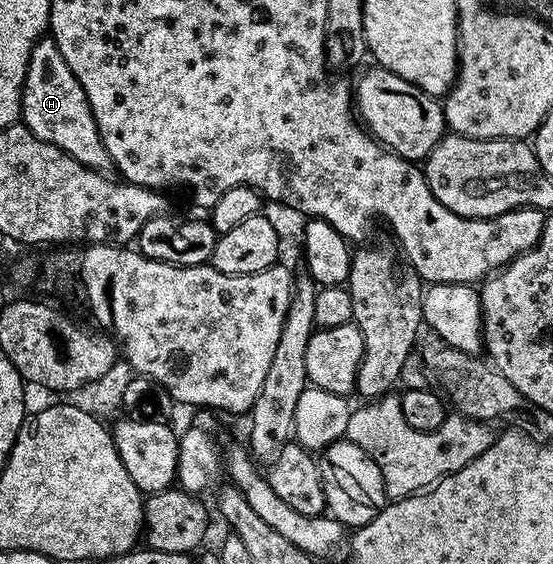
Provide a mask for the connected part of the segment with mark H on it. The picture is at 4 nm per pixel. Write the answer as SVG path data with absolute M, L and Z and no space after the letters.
M52 37L40 38L29 57L25 87L21 90L20 121L39 136L39 140L55 144L55 148L67 152L84 166L102 172L110 169L109 153L99 136L91 104L87 104L87 96L79 80L75 80L75 72L67 68L67 60L63 60L63 52L59 52Z

